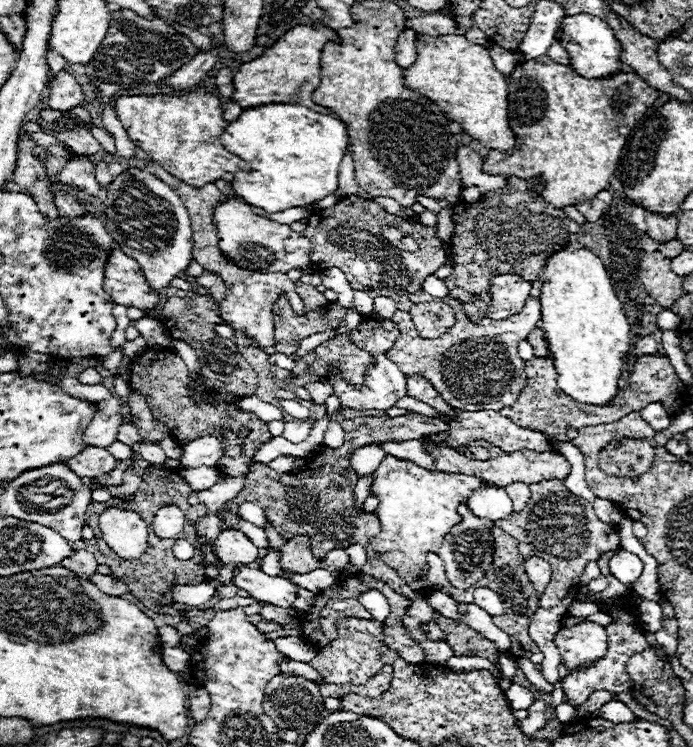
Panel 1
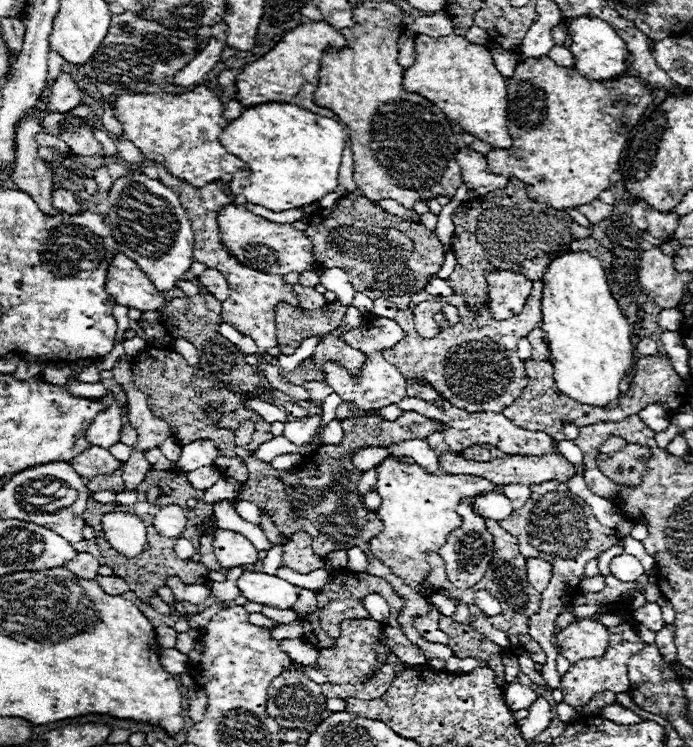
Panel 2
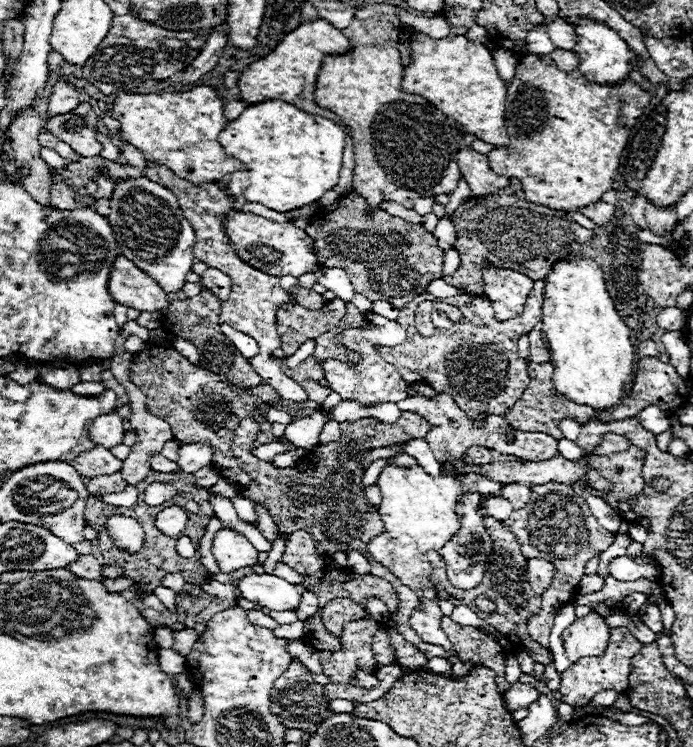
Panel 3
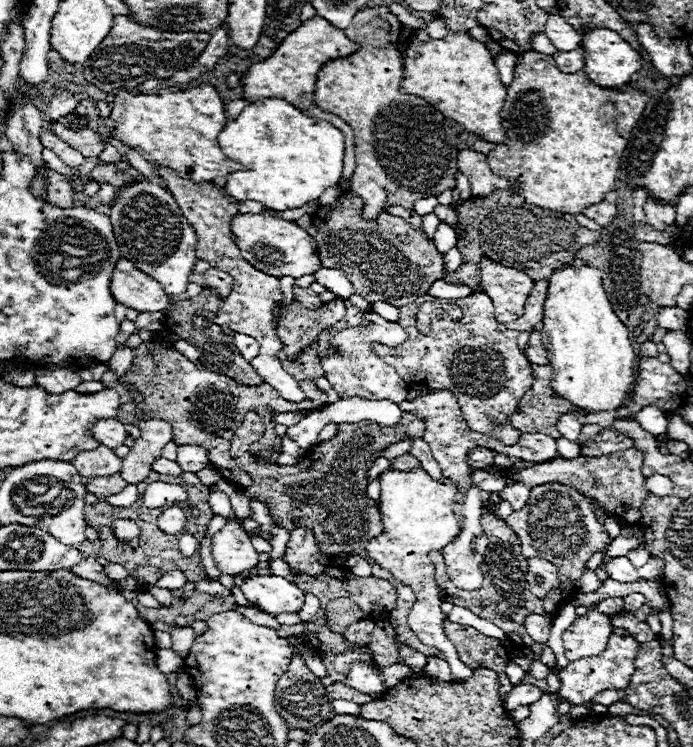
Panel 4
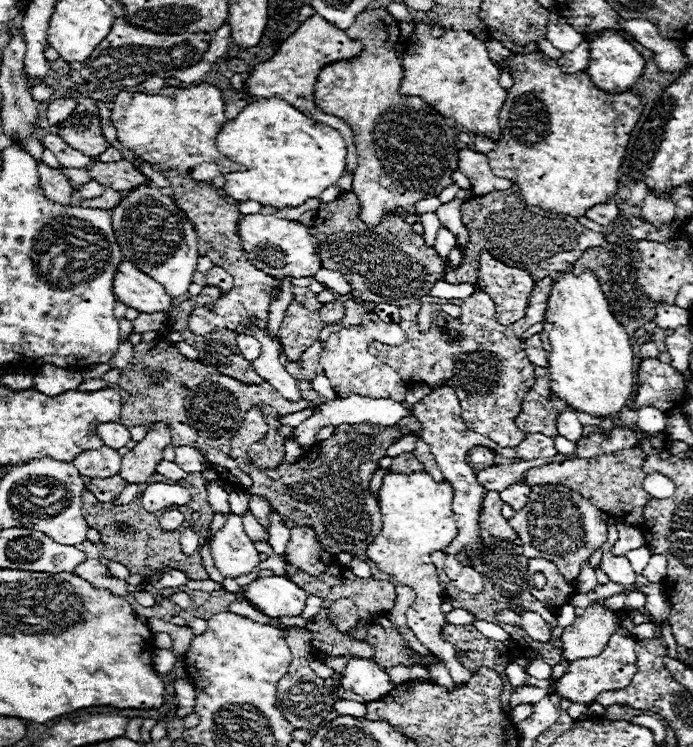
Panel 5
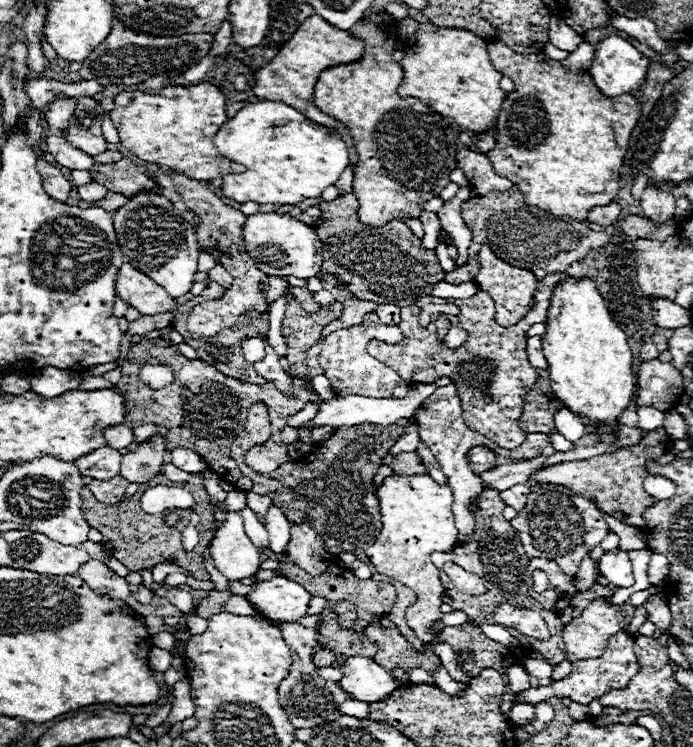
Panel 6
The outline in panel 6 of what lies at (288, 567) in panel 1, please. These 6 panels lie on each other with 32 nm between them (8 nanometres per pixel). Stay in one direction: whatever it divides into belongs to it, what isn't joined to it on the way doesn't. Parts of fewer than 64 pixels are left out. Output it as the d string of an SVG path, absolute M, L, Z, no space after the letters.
M306 522L292 526L292 538L286 546L286 554L290 562L314 576L326 572L330 566L330 554L326 552L322 538Z

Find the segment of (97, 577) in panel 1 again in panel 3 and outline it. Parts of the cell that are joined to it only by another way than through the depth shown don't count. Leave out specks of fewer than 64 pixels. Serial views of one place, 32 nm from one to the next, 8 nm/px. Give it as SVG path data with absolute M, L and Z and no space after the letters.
M102 578L102 586L114 594L130 590L130 582L126 578Z

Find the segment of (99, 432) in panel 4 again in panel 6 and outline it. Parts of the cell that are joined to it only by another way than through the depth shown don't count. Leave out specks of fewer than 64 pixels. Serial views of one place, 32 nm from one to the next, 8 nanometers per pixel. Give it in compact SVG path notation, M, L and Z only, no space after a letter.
M108 426L104 430L104 438L110 448L120 450L120 448L126 448L134 440L134 434L128 426Z

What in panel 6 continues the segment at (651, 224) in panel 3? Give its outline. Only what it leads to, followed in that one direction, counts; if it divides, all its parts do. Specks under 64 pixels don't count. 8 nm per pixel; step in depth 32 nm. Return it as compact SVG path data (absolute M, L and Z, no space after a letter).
M648 186L642 196L642 216L650 218L652 222L668 222L674 218L674 202L670 188L664 186L662 190Z

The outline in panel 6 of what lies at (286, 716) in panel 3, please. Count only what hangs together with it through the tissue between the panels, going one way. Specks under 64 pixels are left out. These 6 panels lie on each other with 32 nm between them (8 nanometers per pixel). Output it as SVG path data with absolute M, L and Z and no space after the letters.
M278 624L278 628L282 630L282 638L286 640L286 644L290 646L290 652L292 652L290 674L278 686L278 700L284 706L290 722L296 728L316 730L340 716L340 712L334 706L332 694L326 690L326 680L316 674L316 668L312 666L312 660L310 660L312 650L316 646L318 632L314 628L304 628L300 624Z

